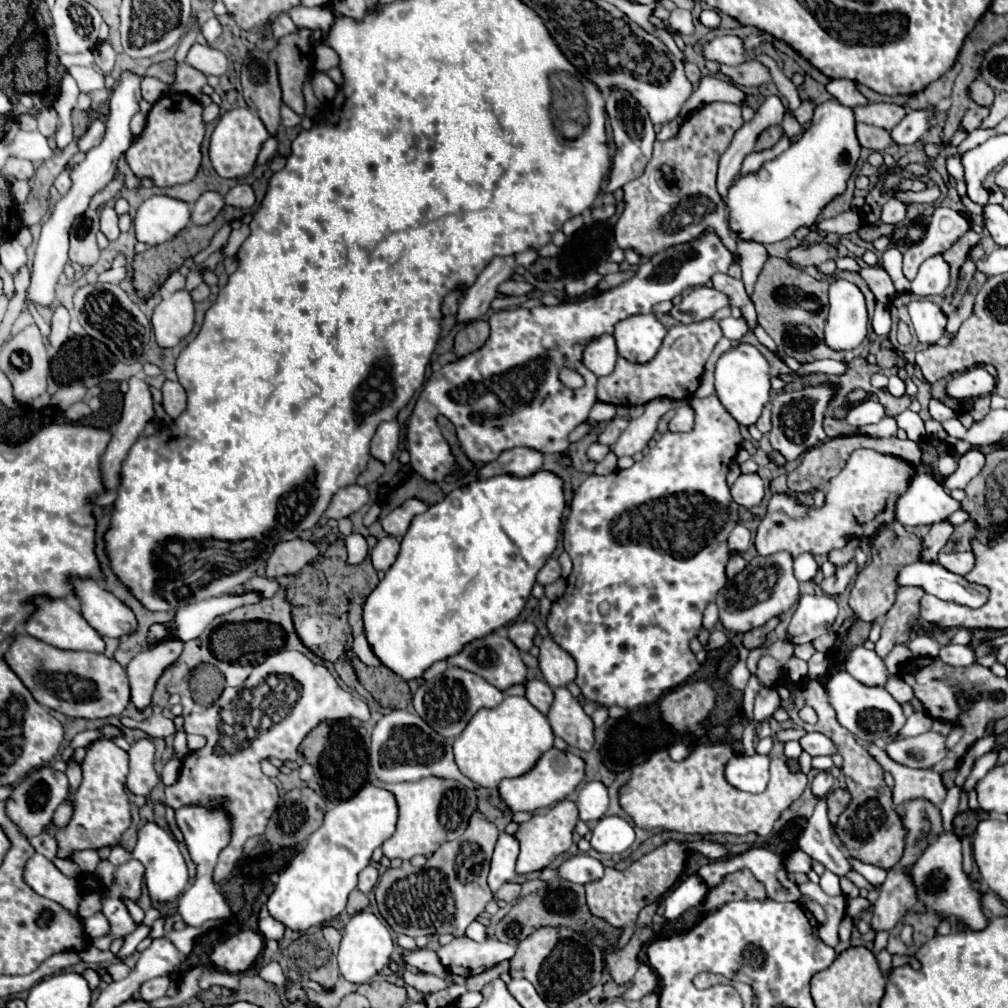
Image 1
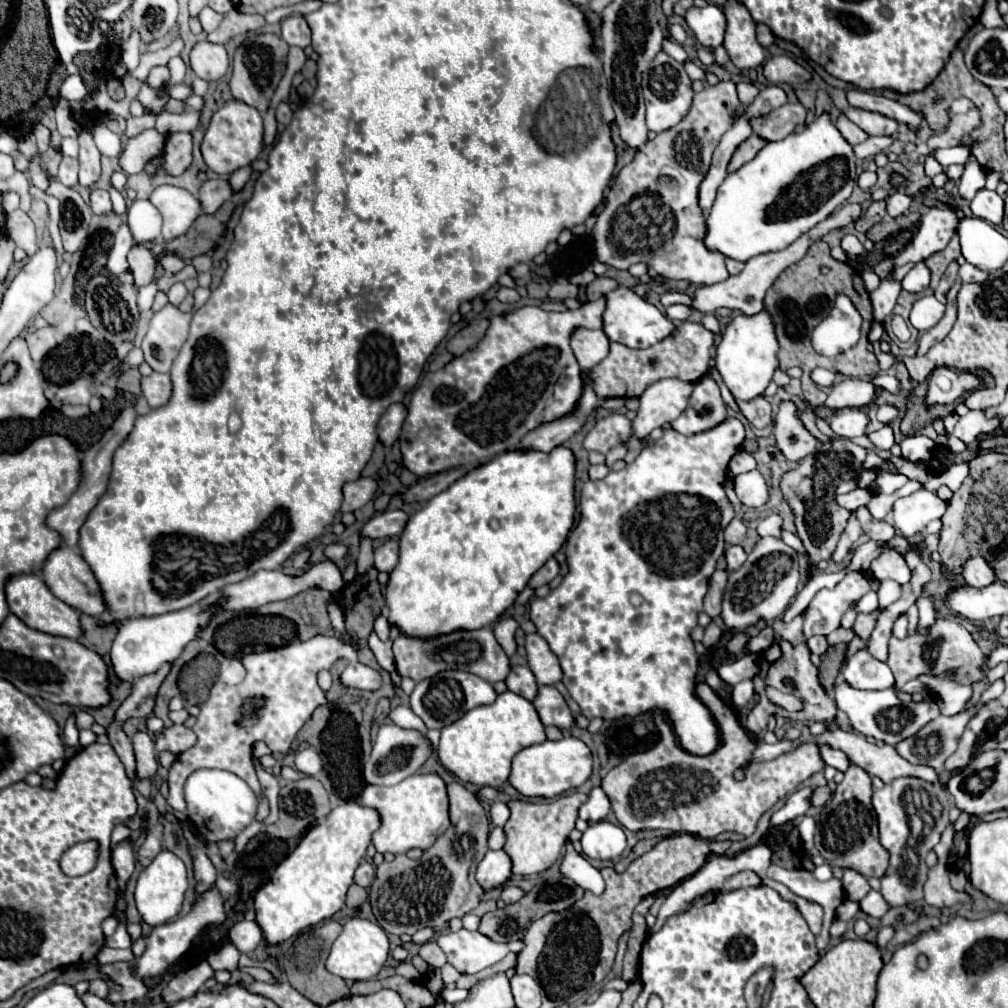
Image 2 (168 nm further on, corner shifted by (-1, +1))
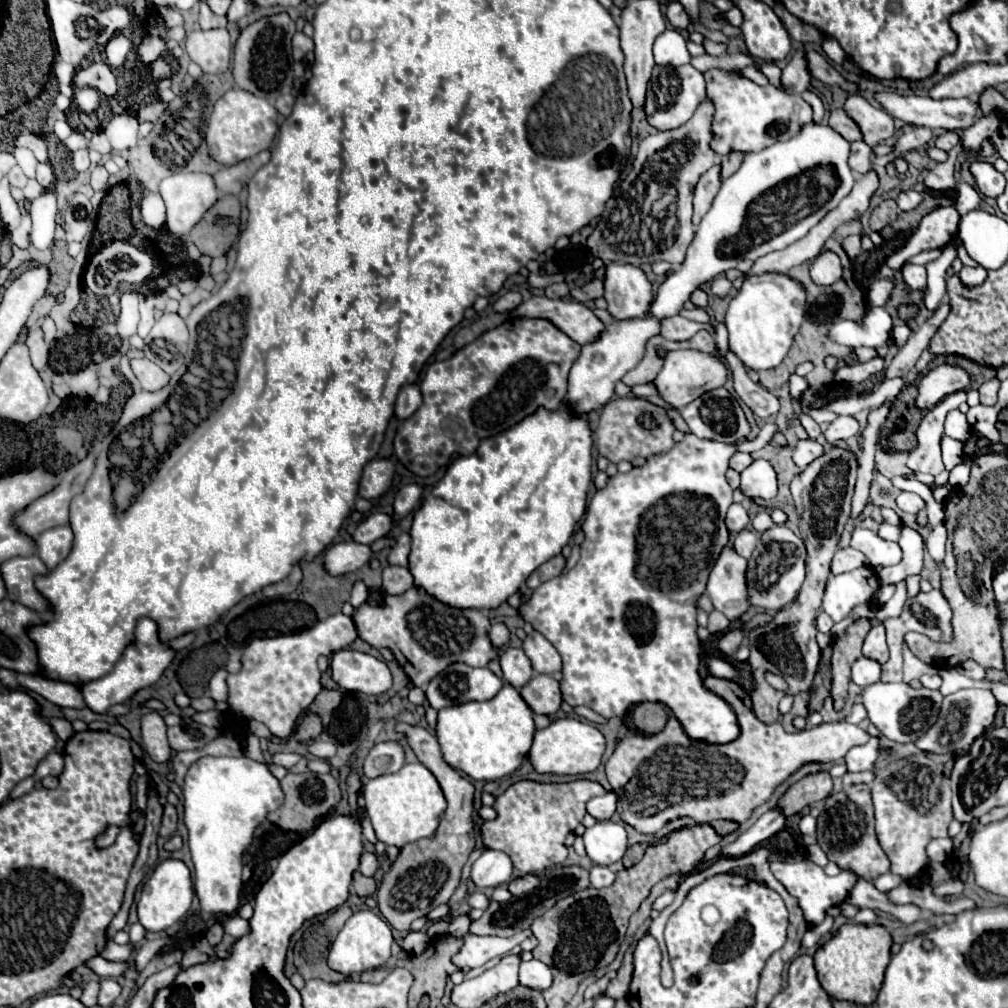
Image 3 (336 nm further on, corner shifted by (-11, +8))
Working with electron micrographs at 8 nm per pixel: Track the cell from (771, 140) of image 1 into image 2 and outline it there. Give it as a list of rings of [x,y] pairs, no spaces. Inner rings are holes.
[[[751,135],[745,143],[741,143],[741,147],[735,151],[733,159],[729,161],[729,171],[737,171],[741,165],[745,165],[747,161],[751,161],[769,141],[765,141],[759,135]]]

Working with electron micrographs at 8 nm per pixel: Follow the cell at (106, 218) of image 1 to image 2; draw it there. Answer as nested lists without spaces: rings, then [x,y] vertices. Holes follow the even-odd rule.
[[[91,189],[91,209],[95,215],[107,215],[113,211],[109,193],[103,189]]]

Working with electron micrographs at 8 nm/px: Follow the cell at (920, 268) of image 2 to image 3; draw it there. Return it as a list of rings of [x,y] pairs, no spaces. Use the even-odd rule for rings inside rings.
[[[905,264],[901,268],[901,276],[903,276],[903,282],[909,290],[923,290],[925,288],[925,282],[927,282],[927,272],[923,266],[915,266],[915,264]]]

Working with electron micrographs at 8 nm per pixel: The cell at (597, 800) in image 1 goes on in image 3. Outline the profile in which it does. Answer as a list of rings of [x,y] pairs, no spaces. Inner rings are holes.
[[[607,792],[605,796],[597,796],[587,802],[587,814],[591,814],[599,822],[609,820],[615,812],[615,804],[617,804],[617,796],[613,792]]]

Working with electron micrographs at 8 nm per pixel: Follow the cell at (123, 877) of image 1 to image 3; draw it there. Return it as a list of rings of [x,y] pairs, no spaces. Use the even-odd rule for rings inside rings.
[[[165,804],[165,808],[163,808],[163,822],[161,822],[161,832],[159,834],[163,838],[169,838],[171,832],[175,832],[175,828],[177,828],[177,810],[175,810],[175,806]]]

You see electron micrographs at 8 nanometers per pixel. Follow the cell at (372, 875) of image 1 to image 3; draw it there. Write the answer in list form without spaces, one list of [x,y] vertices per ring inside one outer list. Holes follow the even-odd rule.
[[[363,852],[361,854],[361,866],[359,870],[365,874],[365,876],[373,876],[379,868],[379,862],[377,862],[377,856],[375,854],[369,854],[369,852]]]

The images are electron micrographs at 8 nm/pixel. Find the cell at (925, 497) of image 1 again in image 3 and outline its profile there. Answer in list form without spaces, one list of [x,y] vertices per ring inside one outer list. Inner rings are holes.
[[[901,492],[901,494],[897,496],[895,504],[897,504],[899,510],[903,510],[903,512],[907,512],[907,514],[917,514],[917,512],[925,506],[923,498],[917,496],[917,494],[911,494],[911,492]]]

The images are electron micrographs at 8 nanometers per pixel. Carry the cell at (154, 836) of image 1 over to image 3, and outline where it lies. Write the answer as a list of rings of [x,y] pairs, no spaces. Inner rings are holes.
[[[165,860],[161,862],[151,878],[143,884],[143,892],[137,904],[137,916],[139,922],[147,932],[161,932],[173,926],[191,906],[193,900],[193,882],[191,882],[191,872],[181,860]]]

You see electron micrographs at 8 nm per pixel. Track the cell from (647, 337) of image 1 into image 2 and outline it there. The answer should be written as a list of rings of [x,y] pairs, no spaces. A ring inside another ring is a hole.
[[[619,287],[611,293],[607,293],[603,331],[611,341],[621,343],[631,349],[647,349],[651,345],[659,343],[661,339],[665,339],[673,329],[675,329],[675,323],[669,317],[665,317],[655,305],[651,305],[649,301],[643,301],[639,295],[635,295],[627,287]]]

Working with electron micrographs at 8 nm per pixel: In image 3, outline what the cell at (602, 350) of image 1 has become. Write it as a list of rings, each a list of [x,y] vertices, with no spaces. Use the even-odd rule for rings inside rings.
[[[531,296],[519,304],[511,318],[543,318],[573,338],[577,344],[589,344],[603,332],[603,322],[583,304],[575,300],[551,300],[545,296]]]

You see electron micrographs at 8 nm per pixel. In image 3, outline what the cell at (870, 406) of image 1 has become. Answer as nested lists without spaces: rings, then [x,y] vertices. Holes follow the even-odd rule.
[[[839,416],[835,422],[829,424],[829,428],[823,432],[827,444],[835,444],[837,440],[847,440],[851,436],[859,434],[859,424],[851,416]]]

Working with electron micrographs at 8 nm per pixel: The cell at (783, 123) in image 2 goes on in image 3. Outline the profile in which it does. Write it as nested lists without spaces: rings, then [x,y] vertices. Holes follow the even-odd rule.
[[[711,68],[703,76],[707,82],[707,98],[715,106],[711,120],[713,140],[709,142],[715,154],[725,156],[731,152],[759,152],[775,142],[797,136],[805,124],[813,122],[811,106],[801,96],[787,94],[771,84],[759,86],[735,70]]]

